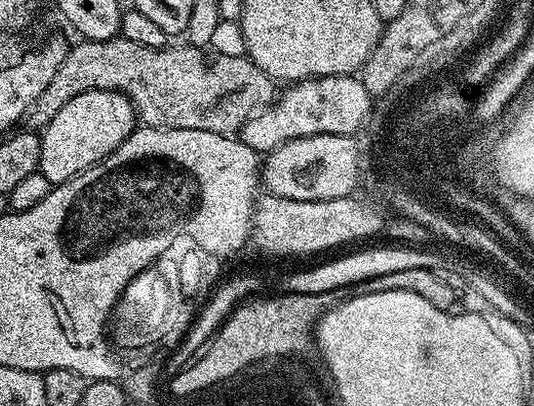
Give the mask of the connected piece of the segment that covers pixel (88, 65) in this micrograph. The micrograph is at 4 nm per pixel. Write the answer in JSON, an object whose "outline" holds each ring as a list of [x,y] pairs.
{"outline":[[[117,34],[111,40],[81,39],[80,44],[73,43],[69,47],[66,58],[62,58],[62,66],[58,66],[50,86],[38,96],[38,102],[30,109],[26,117],[29,129],[43,130],[78,94],[86,90],[110,90],[120,92],[132,103],[136,111],[137,121],[149,128],[165,128],[166,130],[210,130],[225,134],[239,133],[240,127],[256,115],[262,108],[268,107],[274,99],[274,81],[258,67],[247,55],[219,56],[209,54],[205,49],[183,46],[184,48],[151,48],[150,46],[136,45],[126,37]]]}

